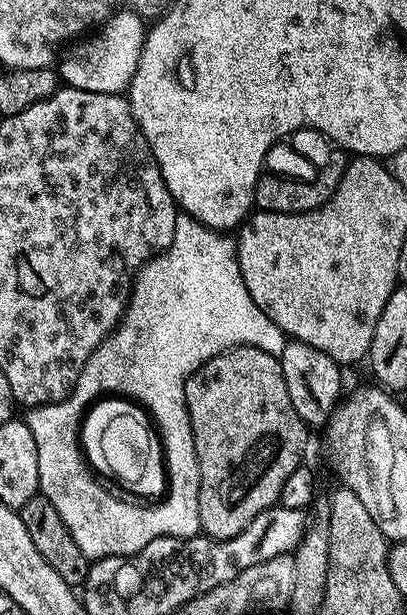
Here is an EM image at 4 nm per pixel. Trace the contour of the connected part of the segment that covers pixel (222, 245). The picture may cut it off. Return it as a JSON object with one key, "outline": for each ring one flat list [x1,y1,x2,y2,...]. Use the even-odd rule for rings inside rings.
{"outline":[[182,215,174,222,174,234,169,245,155,252,145,262,146,266,134,277,134,290,130,293,130,302,125,302,120,324,107,336,106,340,88,359,84,371,78,376,74,390,62,401,54,405,43,405,29,414,28,424,36,439,38,452,38,483,43,490,54,489,52,500,60,511,60,517,69,526,70,534,80,547,84,556,91,559,108,557,129,558,139,553,152,539,157,537,196,537,199,536,198,524,198,464,194,450,194,432,190,422,190,412,186,406,186,380,197,371,205,361,211,361,227,349,236,349,240,345,251,345,265,353,281,354,286,337,277,323,266,314,262,306,257,305,244,279,241,267,238,265,236,245,233,240,225,237,225,232,203,223,196,217]]}

